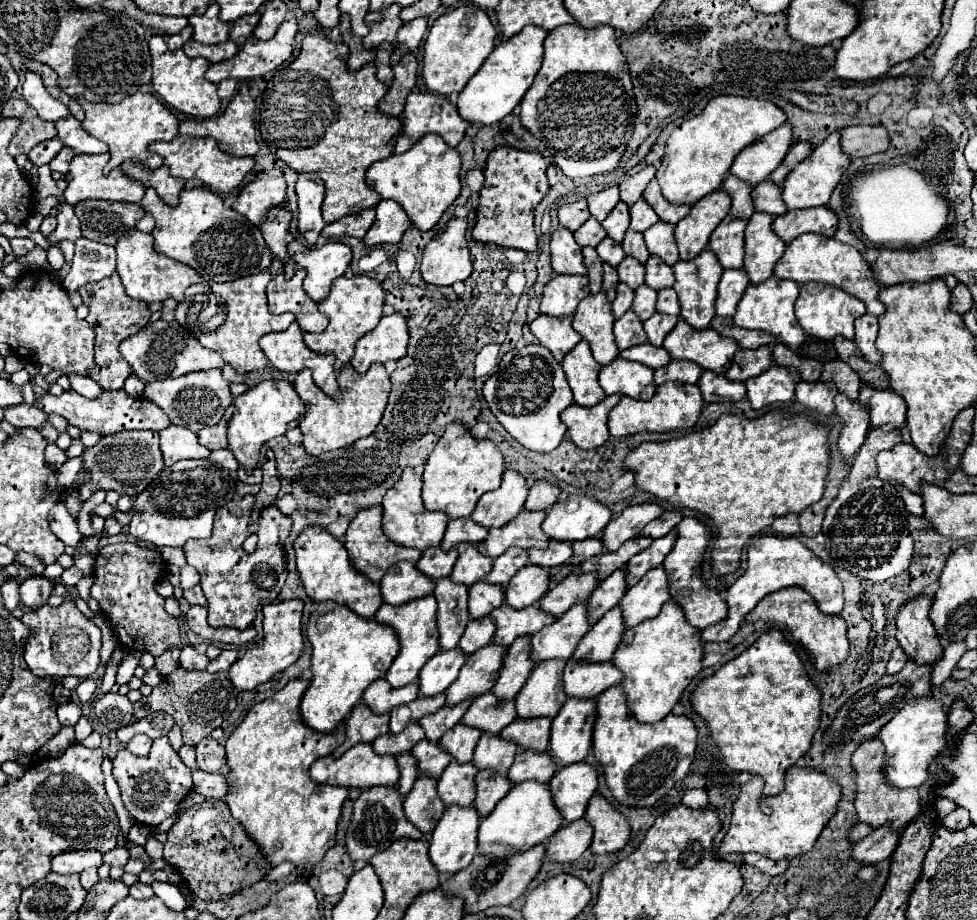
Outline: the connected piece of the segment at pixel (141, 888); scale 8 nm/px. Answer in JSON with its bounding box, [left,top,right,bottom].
[129,883,155,899]

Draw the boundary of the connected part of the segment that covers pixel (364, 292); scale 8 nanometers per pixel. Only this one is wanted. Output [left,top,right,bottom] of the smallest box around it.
[303,275,383,369]

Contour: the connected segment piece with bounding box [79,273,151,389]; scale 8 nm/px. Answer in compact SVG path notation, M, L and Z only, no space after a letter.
M117 273L109 275L105 281L83 285L79 289L79 293L83 297L83 303L87 303L87 307L89 307L87 323L97 333L97 339L95 339L95 367L89 371L89 377L93 381L97 381L101 385L101 389L123 389L125 379L133 371L129 369L129 365L125 365L125 359L119 353L119 343L123 339L127 339L129 335L137 333L141 327L145 327L149 323L151 311L147 309L145 301L133 301L125 293Z

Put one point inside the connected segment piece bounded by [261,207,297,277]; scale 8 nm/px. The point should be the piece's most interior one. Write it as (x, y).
(275, 225)

